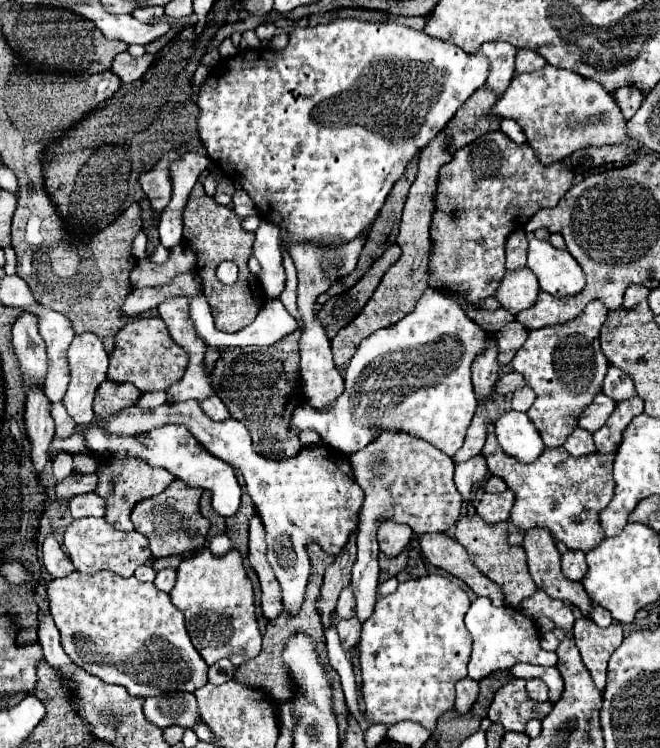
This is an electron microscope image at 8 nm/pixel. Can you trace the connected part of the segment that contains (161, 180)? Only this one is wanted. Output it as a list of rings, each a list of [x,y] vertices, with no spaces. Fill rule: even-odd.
[[[169,151],[161,157],[161,161],[155,165],[155,169],[151,169],[149,173],[145,173],[139,181],[141,187],[145,191],[145,195],[151,201],[153,207],[153,215],[159,217],[161,211],[167,207],[167,203],[171,201],[171,179],[169,179],[169,163],[179,159],[181,155],[175,151]]]

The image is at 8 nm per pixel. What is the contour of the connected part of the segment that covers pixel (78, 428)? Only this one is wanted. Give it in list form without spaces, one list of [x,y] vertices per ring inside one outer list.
[[[101,423],[91,425],[75,425],[73,433],[83,433],[87,441],[87,449],[91,449],[97,455],[105,457],[117,457],[117,459],[139,459],[151,467],[161,467],[173,473],[177,479],[185,481],[189,487],[209,489],[213,493],[213,511],[217,511],[221,517],[231,517],[237,513],[241,503],[241,485],[235,477],[235,469],[221,461],[219,457],[207,453],[199,445],[199,441],[187,431],[183,425],[166,424],[163,427],[149,431],[146,437],[109,435]]]

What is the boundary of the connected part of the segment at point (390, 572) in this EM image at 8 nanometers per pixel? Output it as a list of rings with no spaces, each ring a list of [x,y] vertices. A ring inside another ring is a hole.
[[[409,547],[399,555],[399,557],[383,557],[383,553],[379,553],[379,567],[381,567],[381,575],[379,575],[379,583],[395,577],[399,571],[405,569],[407,565],[407,553],[409,553]]]

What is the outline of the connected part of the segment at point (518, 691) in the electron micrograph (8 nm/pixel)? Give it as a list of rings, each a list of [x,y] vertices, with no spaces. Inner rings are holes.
[[[513,679],[497,691],[489,707],[489,719],[493,723],[501,723],[506,731],[523,732],[530,719],[541,721],[543,717],[547,717],[551,709],[553,709],[551,701],[537,703],[527,699],[525,681]]]

